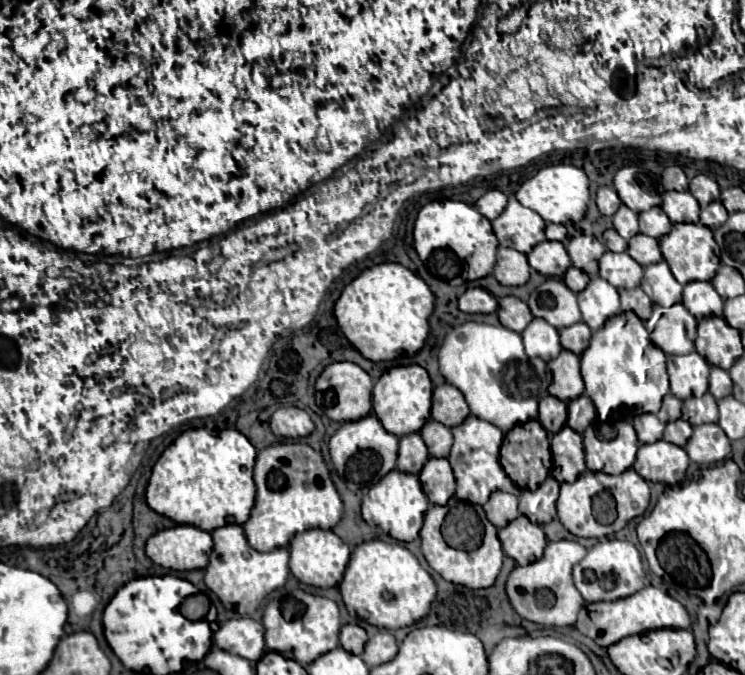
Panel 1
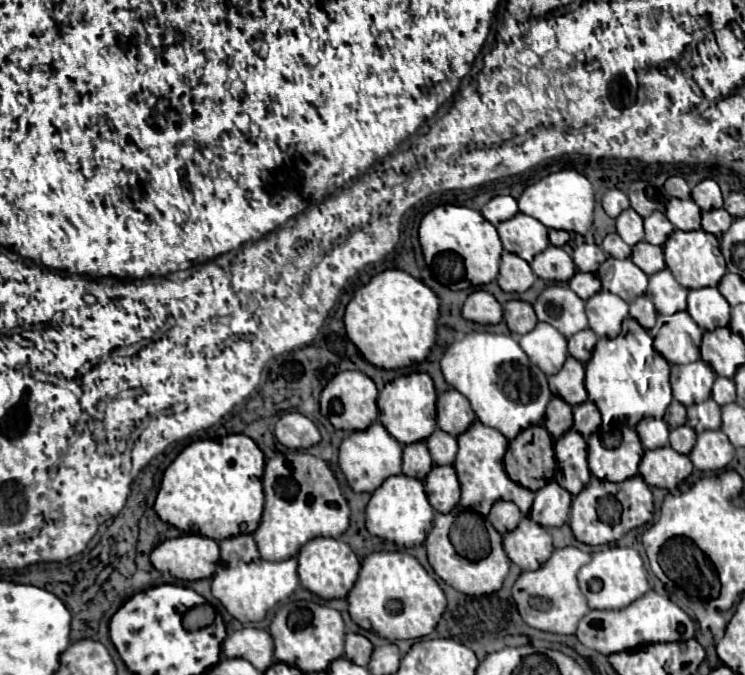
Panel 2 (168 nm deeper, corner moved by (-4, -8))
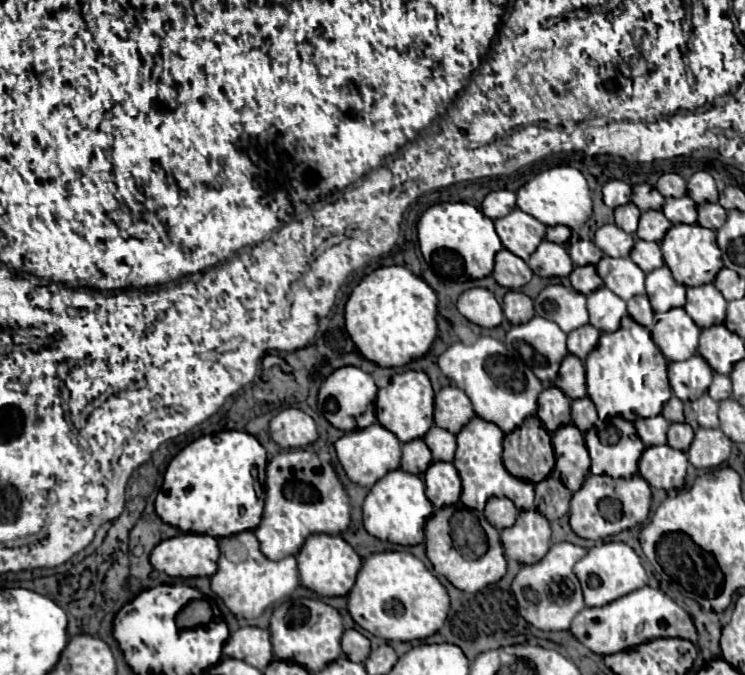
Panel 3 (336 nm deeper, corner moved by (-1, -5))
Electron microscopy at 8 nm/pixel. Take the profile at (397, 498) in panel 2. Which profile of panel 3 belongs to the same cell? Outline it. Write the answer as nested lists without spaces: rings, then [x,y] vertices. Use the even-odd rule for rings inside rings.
[[[395,469],[379,479],[363,501],[363,525],[369,535],[397,545],[423,543],[425,523],[433,513],[433,505],[425,495],[425,483],[411,473]]]

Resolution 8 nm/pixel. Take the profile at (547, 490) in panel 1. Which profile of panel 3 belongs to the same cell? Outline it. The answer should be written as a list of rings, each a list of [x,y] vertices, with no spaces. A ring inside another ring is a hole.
[[[555,477],[543,479],[539,485],[535,485],[535,505],[537,509],[549,519],[559,519],[569,511],[569,501],[573,493]]]

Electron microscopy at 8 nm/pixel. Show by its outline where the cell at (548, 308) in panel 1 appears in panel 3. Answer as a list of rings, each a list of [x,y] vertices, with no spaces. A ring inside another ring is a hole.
[[[547,285],[535,299],[535,311],[555,321],[565,333],[589,323],[585,295],[565,285]]]

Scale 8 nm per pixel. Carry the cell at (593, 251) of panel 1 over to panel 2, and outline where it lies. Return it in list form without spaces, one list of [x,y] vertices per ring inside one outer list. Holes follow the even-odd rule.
[[[582,244],[582,246],[574,248],[572,260],[580,272],[592,272],[594,274],[594,272],[598,272],[600,264],[606,260],[606,254],[596,244]]]

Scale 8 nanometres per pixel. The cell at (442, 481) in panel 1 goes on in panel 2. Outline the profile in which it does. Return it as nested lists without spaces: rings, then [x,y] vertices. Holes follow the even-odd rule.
[[[434,466],[424,480],[424,488],[436,512],[450,512],[460,502],[460,486],[452,466]]]

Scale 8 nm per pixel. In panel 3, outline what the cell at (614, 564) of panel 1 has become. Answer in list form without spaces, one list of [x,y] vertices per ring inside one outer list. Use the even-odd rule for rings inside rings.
[[[609,541],[599,547],[591,547],[587,551],[587,555],[575,565],[573,571],[581,583],[587,607],[607,605],[615,599],[647,585],[647,575],[645,575],[639,555],[629,545],[625,545],[621,541]]]

